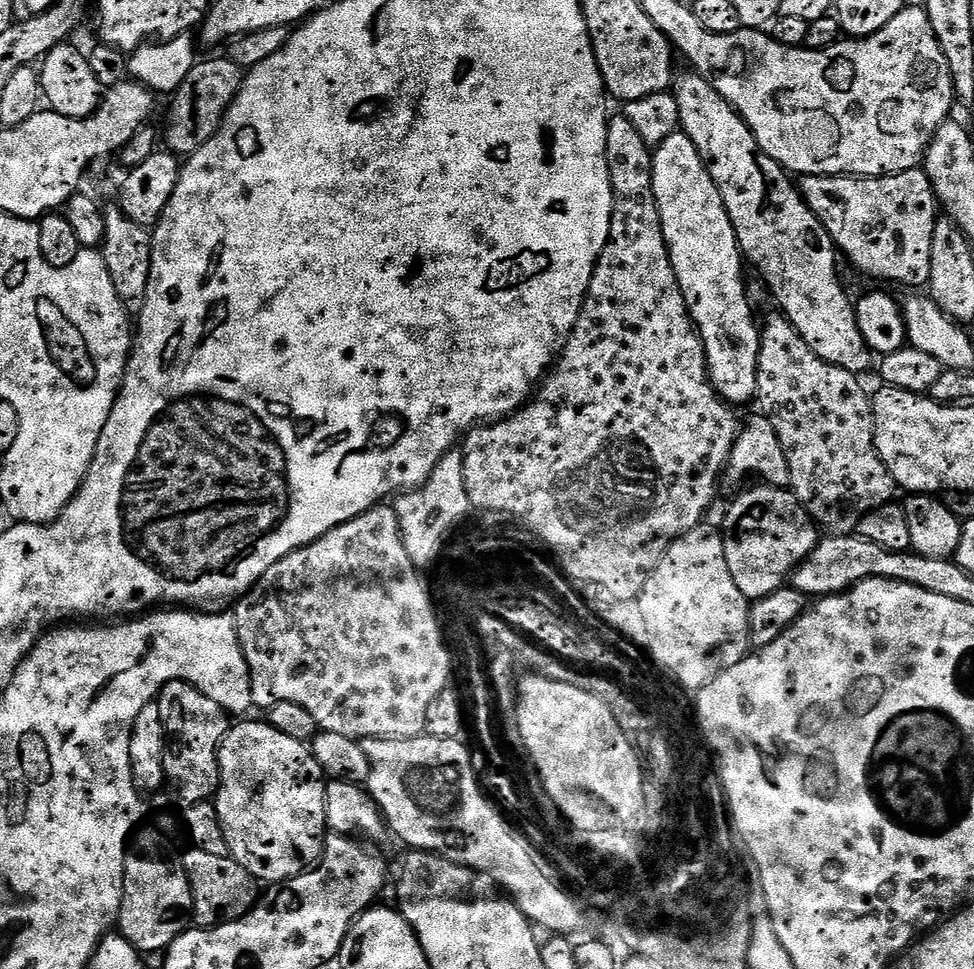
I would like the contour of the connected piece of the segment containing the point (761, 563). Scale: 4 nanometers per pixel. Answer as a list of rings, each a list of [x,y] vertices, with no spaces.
[[[766,483],[756,487],[760,488],[743,489],[745,492],[729,506],[722,523],[726,566],[730,566],[738,590],[742,590],[750,602],[764,599],[785,587],[792,569],[808,557],[818,539],[817,525],[791,490],[771,488]]]

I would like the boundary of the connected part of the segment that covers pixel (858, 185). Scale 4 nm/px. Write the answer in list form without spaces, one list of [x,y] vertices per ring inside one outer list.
[[[923,167],[898,172],[895,176],[800,176],[800,195],[844,256],[860,272],[876,280],[905,284],[908,290],[920,290],[930,278],[930,252],[938,219],[936,191]]]

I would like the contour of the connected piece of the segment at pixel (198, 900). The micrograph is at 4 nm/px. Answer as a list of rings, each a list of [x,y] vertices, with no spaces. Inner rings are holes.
[[[194,847],[183,853],[184,872],[192,887],[192,918],[195,927],[216,928],[219,924],[229,924],[231,920],[241,920],[247,912],[257,907],[262,896],[261,881],[255,880],[237,860],[231,856],[206,854],[206,850]]]

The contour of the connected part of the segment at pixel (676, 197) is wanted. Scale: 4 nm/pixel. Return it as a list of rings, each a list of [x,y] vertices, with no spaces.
[[[678,130],[670,134],[670,138],[655,145],[652,153],[652,185],[670,262],[674,266],[682,298],[686,298],[688,312],[704,344],[708,379],[716,387],[716,393],[729,404],[739,406],[747,400],[751,401],[755,397],[758,382],[761,329],[758,320],[756,324],[752,317],[752,304],[744,293],[746,264],[742,259],[740,244],[736,241],[730,214],[722,202],[722,194],[718,186],[714,186],[714,178],[710,178],[710,170],[704,165],[704,159],[698,154],[694,142],[690,142],[684,131]]]

